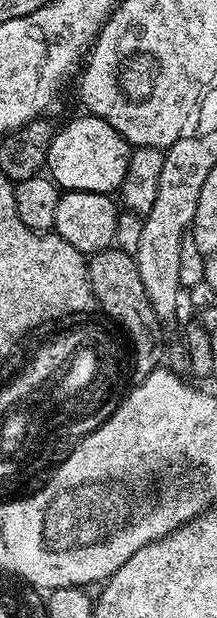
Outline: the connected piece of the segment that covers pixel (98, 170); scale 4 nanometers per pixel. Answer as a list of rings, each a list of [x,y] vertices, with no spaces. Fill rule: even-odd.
[[[81,115],[55,131],[46,155],[48,175],[67,192],[117,193],[124,182],[124,170],[128,170],[131,145],[108,122],[98,116]]]

